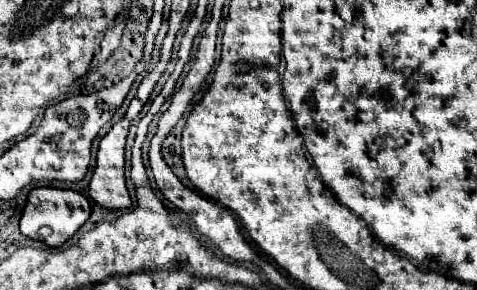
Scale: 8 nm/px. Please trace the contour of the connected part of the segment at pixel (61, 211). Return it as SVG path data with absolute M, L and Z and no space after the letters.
M34 188L28 194L28 204L20 218L20 232L28 238L46 242L48 246L64 244L90 216L90 202L84 194L72 190L58 190L58 188Z

